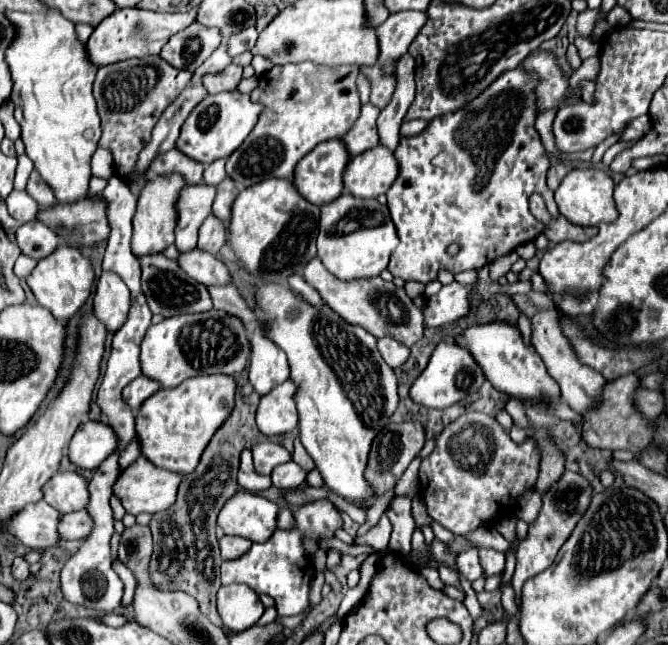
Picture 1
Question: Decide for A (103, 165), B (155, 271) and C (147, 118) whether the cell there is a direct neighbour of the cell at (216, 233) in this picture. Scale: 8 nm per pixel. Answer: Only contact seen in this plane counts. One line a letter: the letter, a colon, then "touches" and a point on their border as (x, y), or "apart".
A: apart
B: apart
C: apart

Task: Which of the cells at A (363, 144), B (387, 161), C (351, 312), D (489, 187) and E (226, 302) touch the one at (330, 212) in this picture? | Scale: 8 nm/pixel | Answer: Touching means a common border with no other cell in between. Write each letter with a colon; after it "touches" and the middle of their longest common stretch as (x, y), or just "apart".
A: apart
B: touches (358, 197)
C: touches (341, 278)
D: touches (396, 234)
E: apart

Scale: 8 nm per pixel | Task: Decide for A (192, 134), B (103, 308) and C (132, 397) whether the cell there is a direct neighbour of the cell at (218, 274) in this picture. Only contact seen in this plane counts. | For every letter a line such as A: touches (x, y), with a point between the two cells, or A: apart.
A: apart
B: apart
C: apart

